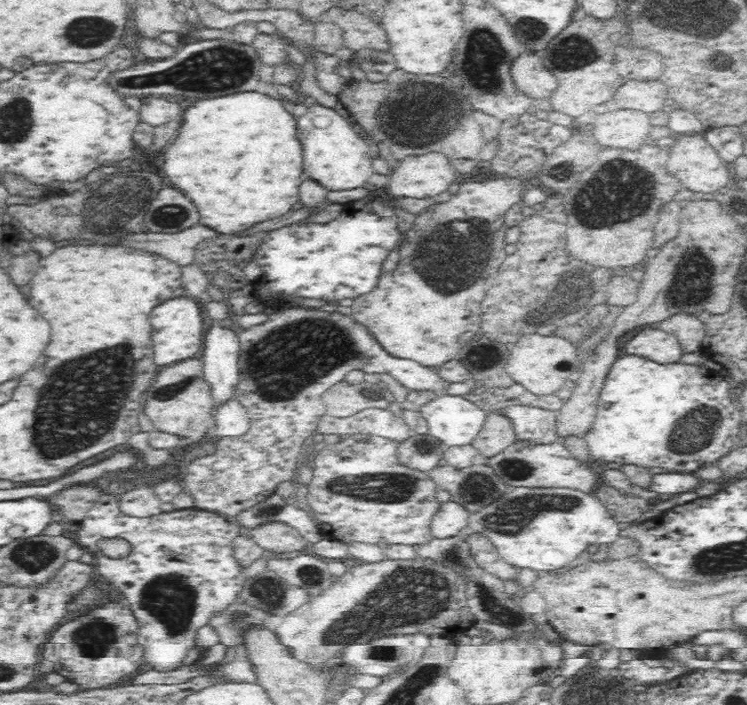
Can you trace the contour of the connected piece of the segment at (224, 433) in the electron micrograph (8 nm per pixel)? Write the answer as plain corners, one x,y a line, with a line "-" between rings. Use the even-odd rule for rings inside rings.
236,399
222,405
215,414
215,434
221,438
244,436
251,427
244,407

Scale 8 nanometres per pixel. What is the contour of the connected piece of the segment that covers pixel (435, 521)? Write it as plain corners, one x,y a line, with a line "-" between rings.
452,500
440,503
431,520
433,536
443,541
448,537
460,535
469,516
469,510
460,503

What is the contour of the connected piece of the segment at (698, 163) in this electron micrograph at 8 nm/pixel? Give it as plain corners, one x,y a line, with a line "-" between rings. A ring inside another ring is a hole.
698,134
682,136
676,140
676,144
670,148
670,174
682,182
686,190
692,192
703,192
716,194
725,192
726,185
730,181
728,167
721,156
704,140
702,135

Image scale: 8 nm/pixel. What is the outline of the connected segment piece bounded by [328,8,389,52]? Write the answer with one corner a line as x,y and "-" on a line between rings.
339,8
328,14
328,20
342,29
344,46
353,52
366,47
376,51
389,51
385,32
379,28
377,20
368,18
365,14
344,13

